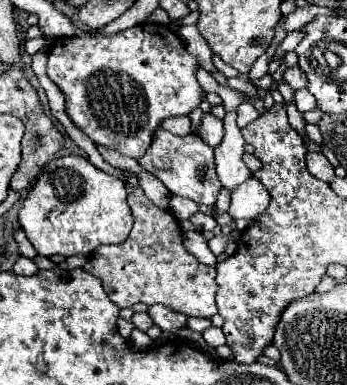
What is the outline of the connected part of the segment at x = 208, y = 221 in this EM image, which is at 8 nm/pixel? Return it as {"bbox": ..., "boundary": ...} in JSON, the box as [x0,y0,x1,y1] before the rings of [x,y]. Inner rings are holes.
{"bbox":[191,212,217,232],"boundary":[[[201,212],[193,214],[193,216],[191,216],[191,222],[195,224],[195,228],[197,228],[199,232],[205,232],[205,230],[213,230],[213,228],[217,226],[217,222],[215,222],[211,216],[207,216],[207,214],[201,214]]]}

